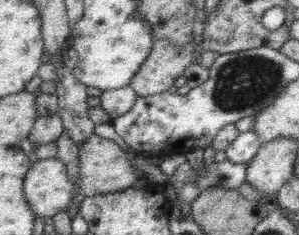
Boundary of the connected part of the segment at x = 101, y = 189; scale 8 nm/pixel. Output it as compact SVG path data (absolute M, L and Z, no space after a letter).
M94 134L85 141L85 144L79 146L79 173L80 179L73 185L73 198L67 205L67 212L71 214L71 219L78 213L77 206L74 203L74 197L79 193L85 196L105 195L115 191L125 191L133 186L142 175L137 175L133 168L133 163L129 161L123 149L109 139L103 139Z

